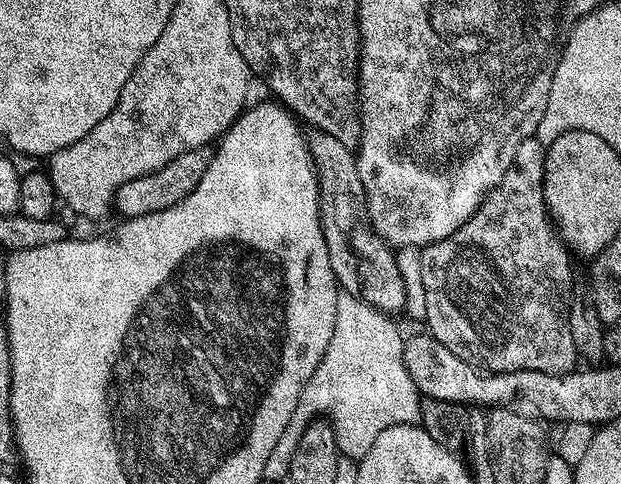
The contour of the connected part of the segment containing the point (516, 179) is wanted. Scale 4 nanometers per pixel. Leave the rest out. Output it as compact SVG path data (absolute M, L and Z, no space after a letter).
M537 137L523 140L515 152L515 160L512 168L503 176L503 180L481 202L480 208L465 221L451 236L447 236L438 242L430 242L421 250L423 260L423 292L427 296L427 312L423 319L427 324L428 333L433 335L439 344L451 348L459 360L467 360L467 364L476 366L491 374L506 374L516 370L530 370L531 372L551 372L552 374L570 373L578 365L575 340L571 340L571 324L569 323L569 300L575 293L573 287L573 270L569 267L570 251L561 241L557 227L553 219L549 217L549 209L545 203L545 152Z

